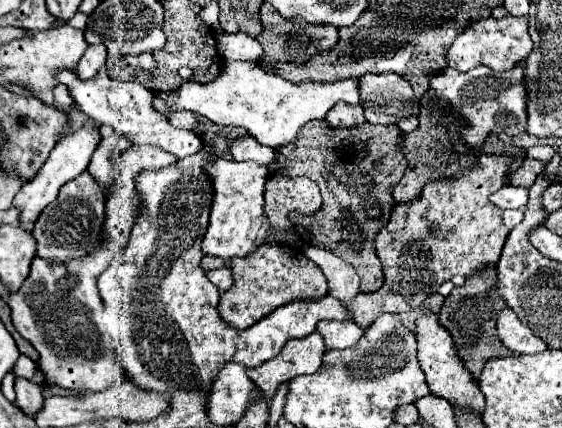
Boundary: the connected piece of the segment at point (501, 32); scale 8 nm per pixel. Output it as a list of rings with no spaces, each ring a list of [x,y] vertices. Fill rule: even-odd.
[[[504,16],[500,20],[496,18],[480,18],[472,22],[448,48],[446,60],[450,68],[456,70],[472,70],[478,64],[488,66],[490,70],[502,72],[502,70],[512,70],[518,62],[522,62],[530,50],[534,48],[534,42],[530,40],[528,34],[528,18],[514,18],[514,16]]]

